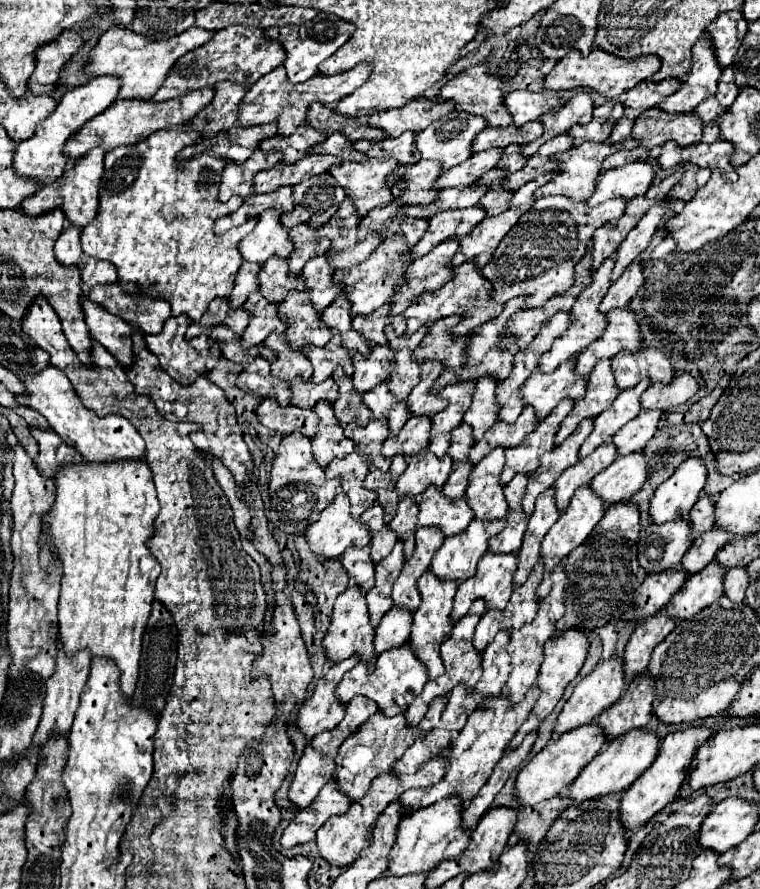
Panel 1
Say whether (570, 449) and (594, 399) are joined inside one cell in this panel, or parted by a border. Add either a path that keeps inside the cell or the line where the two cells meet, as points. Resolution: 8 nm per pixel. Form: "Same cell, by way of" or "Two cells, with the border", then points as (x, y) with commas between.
Two cells, with the border (554, 446), (562, 445), (565, 439), (568, 439), (569, 435), (581, 424), (581, 421), (585, 419), (594, 420)

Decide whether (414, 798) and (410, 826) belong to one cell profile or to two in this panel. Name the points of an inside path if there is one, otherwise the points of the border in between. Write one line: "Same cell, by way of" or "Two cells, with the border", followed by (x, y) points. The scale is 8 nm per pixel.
Two cells, with the border (402, 818), (409, 816), (416, 810), (430, 807), (437, 803), (437, 801), (449, 797), (457, 796), (458, 802), (464, 805)

